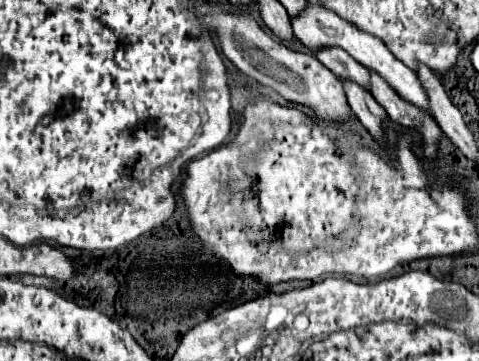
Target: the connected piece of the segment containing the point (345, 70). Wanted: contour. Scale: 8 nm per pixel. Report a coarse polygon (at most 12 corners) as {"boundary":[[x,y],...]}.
{"boundary":[[339,46],[315,50],[337,78],[369,90],[369,72]]}

